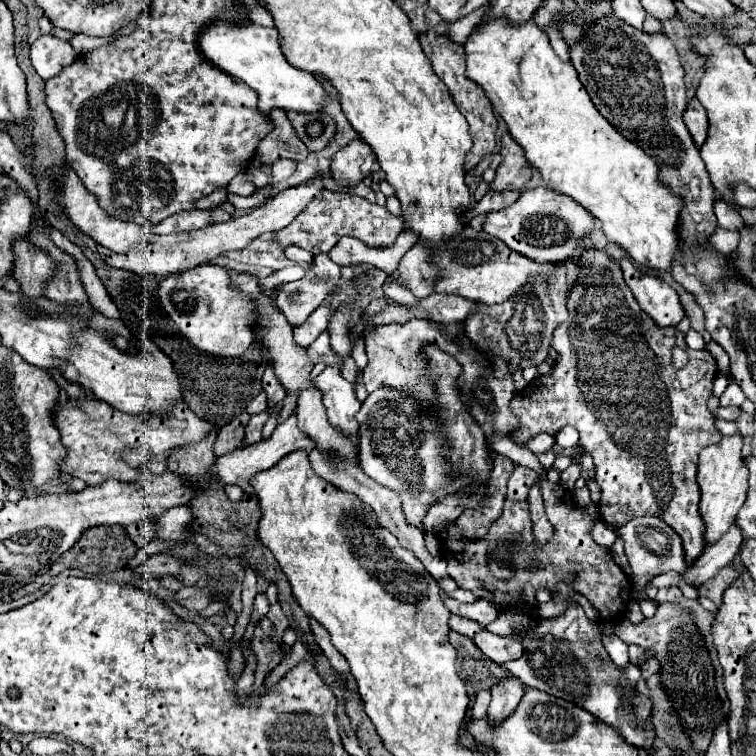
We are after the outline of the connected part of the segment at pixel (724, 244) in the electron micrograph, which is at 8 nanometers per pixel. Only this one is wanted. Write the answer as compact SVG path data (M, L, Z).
M716 229L716 233L710 237L710 243L714 245L714 249L718 249L724 257L728 257L730 251L734 251L734 247L738 247L738 231L726 231L726 229Z

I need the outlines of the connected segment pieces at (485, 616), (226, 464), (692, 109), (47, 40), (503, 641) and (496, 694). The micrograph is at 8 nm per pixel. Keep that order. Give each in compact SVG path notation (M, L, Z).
M446 597L444 603L446 603L446 607L448 607L452 613L462 615L462 617L468 617L468 619L484 625L484 627L498 617L496 607L490 605L490 603L484 601L484 599L478 599L478 601L466 605L466 603L460 603L460 601L454 601L454 599L448 599L448 597Z
M292 413L284 423L280 423L274 429L274 433L268 439L262 439L262 441L258 441L254 445L246 445L242 449L234 449L234 451L230 451L226 455L216 457L216 463L212 465L210 477L214 477L222 487L226 487L226 485L238 485L240 489L244 489L248 493L254 493L252 491L252 485L250 485L250 477L252 475L256 475L258 471L266 471L266 469L274 467L278 463L278 459L282 459L284 455L288 455L292 451L304 449L304 451L310 453L314 447L316 447L314 439L310 439L304 431L300 431L300 427L296 423L296 415Z
M690 99L686 111L684 111L684 123L694 139L694 143L698 147L702 147L702 143L706 141L706 133L708 133L708 117L704 107L698 103L698 99Z
M42 35L30 47L30 57L34 69L46 81L50 77L56 77L64 67L68 67L74 57L78 57L78 53L68 41L60 41L54 35Z
M484 629L478 635L474 635L474 643L490 661L500 665L522 657L522 645L516 637L500 637Z
M508 675L506 679L500 679L490 691L492 691L492 703L488 707L488 717L492 721L498 721L508 717L514 711L514 707L518 707L524 695L524 685L518 683L518 679L514 679L512 675Z

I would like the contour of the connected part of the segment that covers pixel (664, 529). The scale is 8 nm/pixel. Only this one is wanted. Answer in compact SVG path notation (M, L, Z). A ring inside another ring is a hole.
M636 517L630 523L626 523L624 527L620 527L616 533L624 541L626 557L630 561L630 567L634 573L632 581L638 589L648 585L656 575L666 573L670 569L674 569L678 573L686 571L682 541L680 541L678 533L670 525L666 525L662 519L658 519L658 517Z

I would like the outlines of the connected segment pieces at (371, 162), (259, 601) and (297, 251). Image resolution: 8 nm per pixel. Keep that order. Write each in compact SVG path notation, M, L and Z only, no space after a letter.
M356 139L340 149L330 163L330 173L334 181L348 181L348 185L358 185L364 177L372 175L378 169L380 165L374 151L362 139Z
M258 593L256 599L254 599L254 609L252 609L252 623L258 623L260 621L260 615L264 615L268 611L268 599L266 595Z
M286 247L284 255L286 255L286 259L290 259L294 263L300 263L300 265L310 265L312 263L312 257L300 247Z

